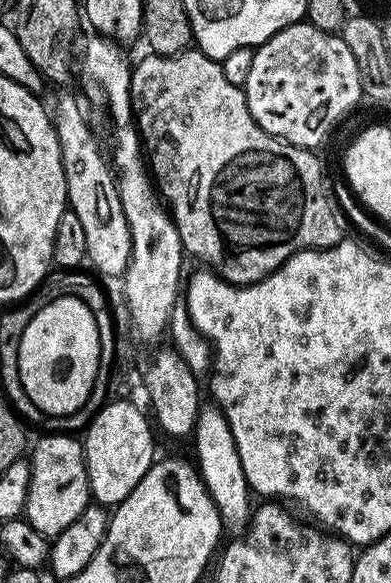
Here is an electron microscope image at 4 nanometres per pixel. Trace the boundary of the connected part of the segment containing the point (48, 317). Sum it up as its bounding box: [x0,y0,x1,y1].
[19,307,101,418]

